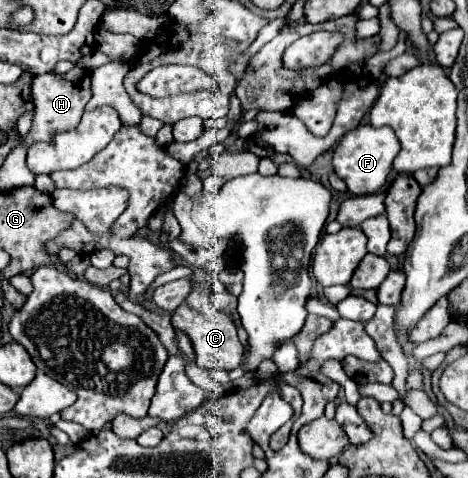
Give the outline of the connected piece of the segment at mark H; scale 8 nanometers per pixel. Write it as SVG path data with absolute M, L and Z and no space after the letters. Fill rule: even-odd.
M40 74L32 78L32 98L34 98L34 106L36 106L36 114L34 114L34 126L26 136L26 146L30 146L32 142L38 140L50 140L52 134L56 132L64 132L64 130L72 130L78 126L80 116L84 112L86 102L90 100L90 88L86 84L72 84L66 76L62 74Z

